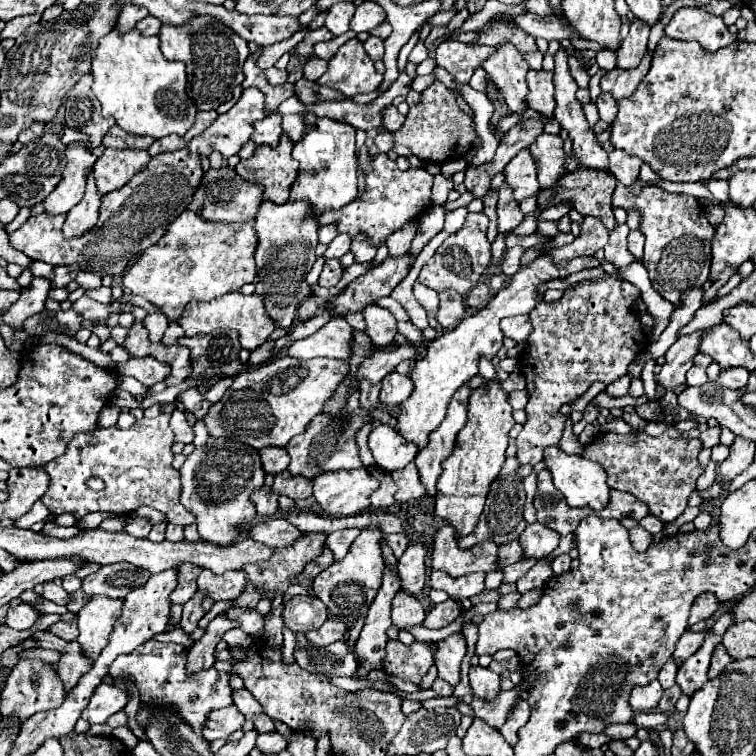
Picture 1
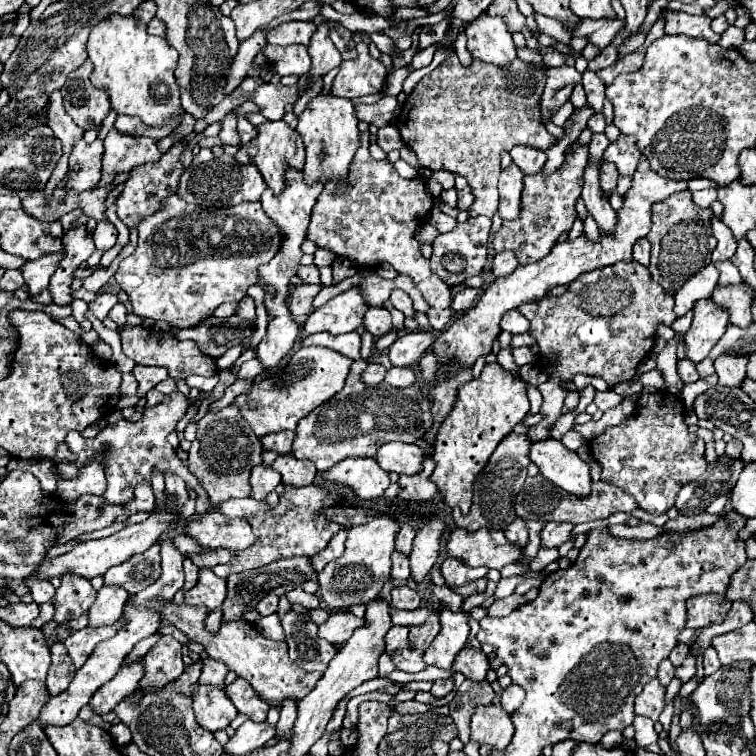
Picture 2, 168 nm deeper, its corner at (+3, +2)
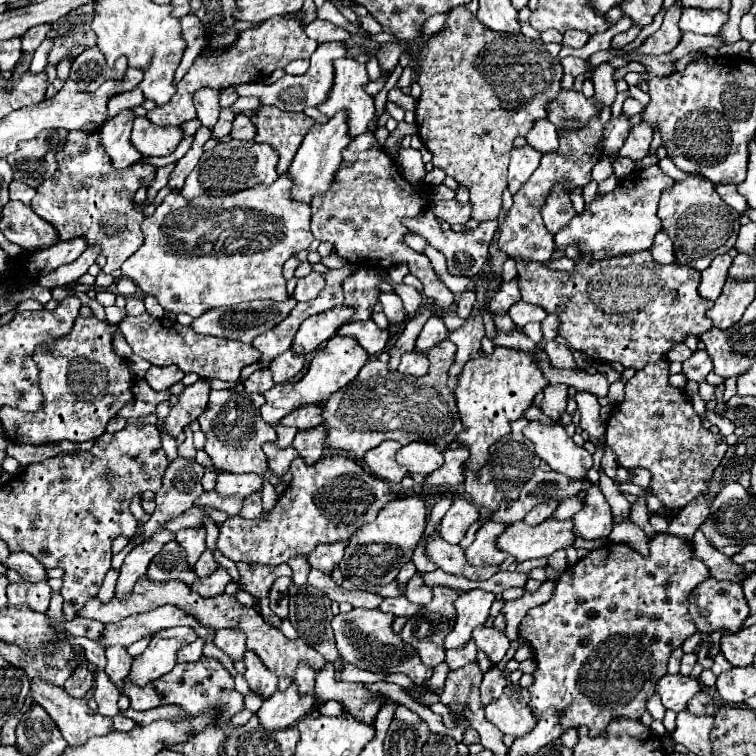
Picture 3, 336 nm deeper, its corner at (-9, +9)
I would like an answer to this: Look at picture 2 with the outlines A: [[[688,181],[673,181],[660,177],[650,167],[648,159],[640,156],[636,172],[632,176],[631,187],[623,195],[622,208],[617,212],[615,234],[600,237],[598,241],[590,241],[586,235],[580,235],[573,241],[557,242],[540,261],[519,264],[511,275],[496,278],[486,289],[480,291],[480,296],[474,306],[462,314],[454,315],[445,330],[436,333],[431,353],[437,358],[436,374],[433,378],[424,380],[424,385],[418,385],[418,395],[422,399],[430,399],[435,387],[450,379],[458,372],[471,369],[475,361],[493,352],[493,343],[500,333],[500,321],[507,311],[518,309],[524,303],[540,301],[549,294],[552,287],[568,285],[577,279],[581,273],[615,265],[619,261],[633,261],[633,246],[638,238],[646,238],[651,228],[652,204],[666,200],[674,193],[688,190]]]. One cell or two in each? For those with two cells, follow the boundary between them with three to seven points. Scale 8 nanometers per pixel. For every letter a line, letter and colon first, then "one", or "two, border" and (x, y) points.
A: one

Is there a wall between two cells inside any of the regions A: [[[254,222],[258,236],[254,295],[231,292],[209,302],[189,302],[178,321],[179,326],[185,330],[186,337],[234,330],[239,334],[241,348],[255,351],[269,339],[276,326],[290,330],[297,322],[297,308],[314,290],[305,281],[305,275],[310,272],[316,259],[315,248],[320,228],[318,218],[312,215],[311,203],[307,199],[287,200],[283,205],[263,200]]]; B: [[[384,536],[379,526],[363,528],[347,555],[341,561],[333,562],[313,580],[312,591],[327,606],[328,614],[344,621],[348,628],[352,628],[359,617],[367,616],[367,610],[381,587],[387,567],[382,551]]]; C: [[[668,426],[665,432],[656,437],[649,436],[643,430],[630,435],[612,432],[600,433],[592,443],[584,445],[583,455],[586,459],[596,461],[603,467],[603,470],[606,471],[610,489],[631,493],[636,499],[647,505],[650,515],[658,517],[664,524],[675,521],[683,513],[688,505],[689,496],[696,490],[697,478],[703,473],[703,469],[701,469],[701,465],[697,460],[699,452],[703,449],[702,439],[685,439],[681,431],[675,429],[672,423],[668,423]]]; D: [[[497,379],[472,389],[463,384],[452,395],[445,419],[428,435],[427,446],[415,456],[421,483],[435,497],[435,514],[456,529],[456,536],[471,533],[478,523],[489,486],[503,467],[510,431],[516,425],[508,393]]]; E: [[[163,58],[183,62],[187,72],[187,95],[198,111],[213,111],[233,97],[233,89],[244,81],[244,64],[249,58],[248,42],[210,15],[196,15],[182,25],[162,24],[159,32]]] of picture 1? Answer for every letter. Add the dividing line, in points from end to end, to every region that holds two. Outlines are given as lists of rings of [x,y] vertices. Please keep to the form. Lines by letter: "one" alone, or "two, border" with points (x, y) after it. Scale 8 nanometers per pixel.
A: two, border (254, 295), (258, 295), (262, 299), (266, 314), (275, 326)
B: one
C: one
D: two, border (472, 390), (468, 397), (466, 421), (454, 438), (452, 451), (442, 461), (435, 497)
E: one

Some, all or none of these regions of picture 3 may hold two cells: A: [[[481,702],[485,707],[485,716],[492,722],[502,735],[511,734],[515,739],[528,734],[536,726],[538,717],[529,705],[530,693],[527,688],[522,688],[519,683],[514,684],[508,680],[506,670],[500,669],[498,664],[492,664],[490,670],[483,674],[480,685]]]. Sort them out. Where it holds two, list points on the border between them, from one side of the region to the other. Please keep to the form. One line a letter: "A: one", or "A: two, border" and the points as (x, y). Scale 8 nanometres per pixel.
A: two, border (508, 680), (499, 696), (484, 706)

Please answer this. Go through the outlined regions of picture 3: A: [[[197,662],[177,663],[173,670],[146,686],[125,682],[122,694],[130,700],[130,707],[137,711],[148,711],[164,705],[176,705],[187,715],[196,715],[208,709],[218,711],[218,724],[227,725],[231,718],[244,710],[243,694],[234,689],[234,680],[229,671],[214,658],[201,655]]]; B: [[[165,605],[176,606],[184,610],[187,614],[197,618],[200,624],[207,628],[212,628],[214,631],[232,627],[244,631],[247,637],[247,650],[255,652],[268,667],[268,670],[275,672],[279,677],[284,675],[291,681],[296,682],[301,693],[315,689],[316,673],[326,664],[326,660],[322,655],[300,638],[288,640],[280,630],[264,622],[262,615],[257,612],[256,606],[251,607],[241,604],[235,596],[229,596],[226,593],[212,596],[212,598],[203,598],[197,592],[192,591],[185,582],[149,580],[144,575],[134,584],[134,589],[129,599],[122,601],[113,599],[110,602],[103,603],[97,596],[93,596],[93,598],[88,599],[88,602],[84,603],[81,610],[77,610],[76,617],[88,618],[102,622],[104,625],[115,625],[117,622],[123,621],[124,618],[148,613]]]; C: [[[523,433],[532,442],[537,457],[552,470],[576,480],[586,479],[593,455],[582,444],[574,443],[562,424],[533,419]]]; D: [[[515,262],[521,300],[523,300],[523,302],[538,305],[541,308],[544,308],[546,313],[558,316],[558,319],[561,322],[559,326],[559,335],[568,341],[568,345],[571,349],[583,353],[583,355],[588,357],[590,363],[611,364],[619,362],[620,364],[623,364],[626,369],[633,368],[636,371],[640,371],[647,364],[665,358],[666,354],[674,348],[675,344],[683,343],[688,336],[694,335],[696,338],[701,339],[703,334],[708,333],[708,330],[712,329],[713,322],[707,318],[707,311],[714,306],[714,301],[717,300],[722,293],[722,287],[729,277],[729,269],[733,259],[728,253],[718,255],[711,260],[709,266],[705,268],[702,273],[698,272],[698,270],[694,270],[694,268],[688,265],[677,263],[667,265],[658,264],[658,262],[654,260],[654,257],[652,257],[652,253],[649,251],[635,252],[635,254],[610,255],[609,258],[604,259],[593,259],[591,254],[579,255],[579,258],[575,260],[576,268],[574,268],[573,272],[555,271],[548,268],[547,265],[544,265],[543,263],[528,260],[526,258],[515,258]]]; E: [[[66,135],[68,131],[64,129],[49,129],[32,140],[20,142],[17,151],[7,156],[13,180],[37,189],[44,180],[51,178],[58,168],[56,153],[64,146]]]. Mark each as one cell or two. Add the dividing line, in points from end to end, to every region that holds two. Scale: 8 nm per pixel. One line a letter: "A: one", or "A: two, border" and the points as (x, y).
A: one
B: two, border (316, 672), (303, 660), (295, 667), (293, 680)
C: one
D: two, border (701, 273), (697, 291), (705, 299), (713, 301)
E: one

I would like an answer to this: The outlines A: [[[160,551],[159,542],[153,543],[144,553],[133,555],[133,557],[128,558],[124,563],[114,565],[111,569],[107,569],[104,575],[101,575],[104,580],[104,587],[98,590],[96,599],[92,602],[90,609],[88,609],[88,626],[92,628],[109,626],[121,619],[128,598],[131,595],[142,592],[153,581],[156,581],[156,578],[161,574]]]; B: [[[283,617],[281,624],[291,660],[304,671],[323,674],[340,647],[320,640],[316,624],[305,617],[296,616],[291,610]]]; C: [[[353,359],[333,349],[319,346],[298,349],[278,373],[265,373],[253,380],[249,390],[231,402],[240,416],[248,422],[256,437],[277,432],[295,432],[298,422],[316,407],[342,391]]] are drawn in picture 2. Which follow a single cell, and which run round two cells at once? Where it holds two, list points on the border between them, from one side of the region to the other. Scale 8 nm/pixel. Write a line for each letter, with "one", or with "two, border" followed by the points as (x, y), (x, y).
A: two, border (104, 586), (119, 586), (130, 595)
B: one
C: one

